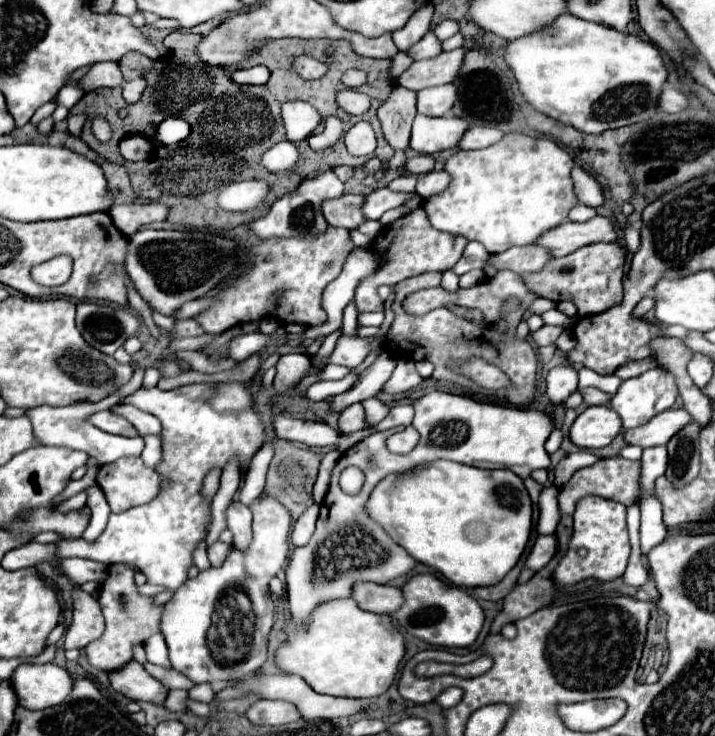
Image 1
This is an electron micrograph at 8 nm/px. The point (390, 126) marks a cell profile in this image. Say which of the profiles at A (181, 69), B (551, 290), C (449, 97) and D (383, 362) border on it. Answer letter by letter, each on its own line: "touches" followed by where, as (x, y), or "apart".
A: touches (385, 99)
B: apart
C: touches (416, 102)
D: apart

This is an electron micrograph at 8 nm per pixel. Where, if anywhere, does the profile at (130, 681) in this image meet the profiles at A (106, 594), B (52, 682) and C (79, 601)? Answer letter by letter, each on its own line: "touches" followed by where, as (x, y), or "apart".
A: touches (121, 668)
B: apart
C: apart

